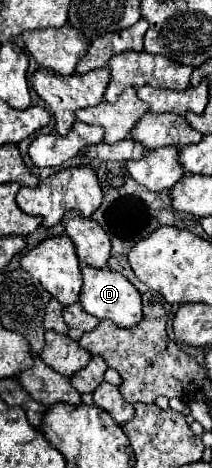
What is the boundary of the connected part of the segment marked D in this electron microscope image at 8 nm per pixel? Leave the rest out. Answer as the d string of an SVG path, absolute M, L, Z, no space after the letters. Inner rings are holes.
M83 266L81 278L83 278L83 290L81 290L79 304L83 306L85 312L93 314L99 320L111 320L113 324L117 324L121 328L131 328L143 318L141 294L123 274L113 272L113 270L99 270L99 268L91 268L91 266Z

